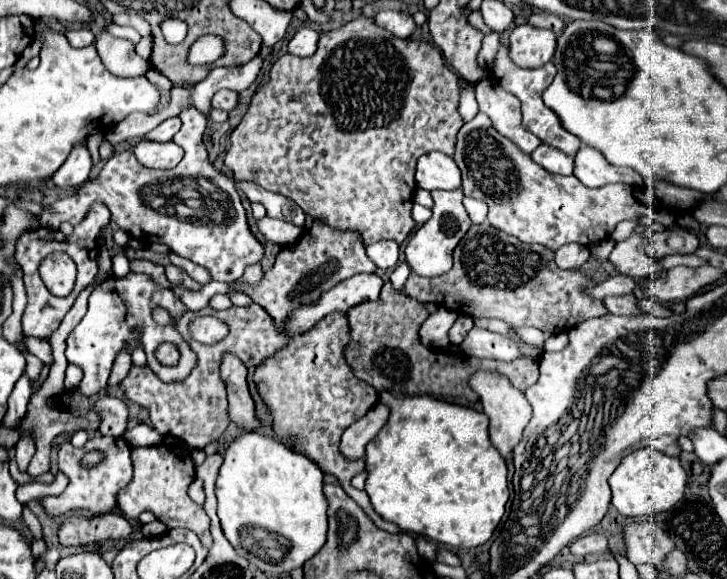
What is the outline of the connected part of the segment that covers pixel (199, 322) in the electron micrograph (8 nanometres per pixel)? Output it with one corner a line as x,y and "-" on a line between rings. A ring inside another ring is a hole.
198,317
190,325
190,333
200,343
214,343
226,335
226,325
214,317

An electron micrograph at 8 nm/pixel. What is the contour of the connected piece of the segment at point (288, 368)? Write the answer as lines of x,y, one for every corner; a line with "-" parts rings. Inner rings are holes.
336,311
326,315
312,329
292,337
280,351
266,357
256,367
254,383
270,411
274,435
290,441
294,451
314,459
324,473
334,475
378,528
396,534
402,532
400,528
384,521
372,509
367,493
350,487
350,479
364,471
364,459
348,459
340,453
340,437
344,429
362,419
378,403
378,391
354,377
344,361
344,347
350,341
348,331
344,313

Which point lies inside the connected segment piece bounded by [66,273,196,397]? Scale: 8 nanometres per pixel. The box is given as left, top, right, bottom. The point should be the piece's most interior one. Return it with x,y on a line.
119,316

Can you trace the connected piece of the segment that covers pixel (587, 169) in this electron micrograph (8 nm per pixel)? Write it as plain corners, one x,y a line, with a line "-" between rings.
582,145
574,157
574,175
586,187
604,187
618,181
628,185
644,185
644,177
640,173
636,173
634,169
610,165
598,149
588,145

